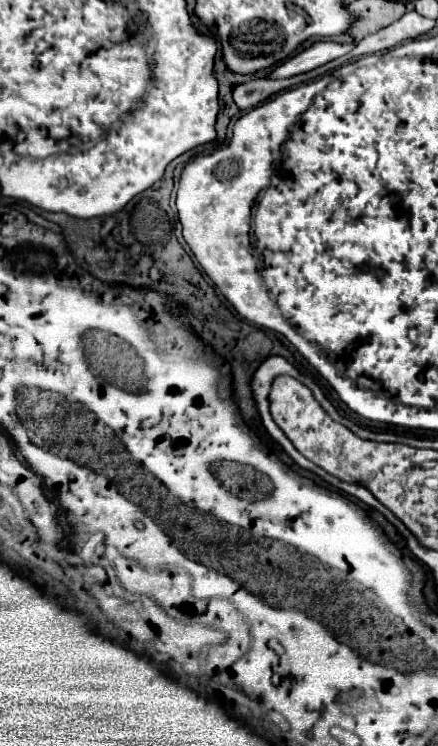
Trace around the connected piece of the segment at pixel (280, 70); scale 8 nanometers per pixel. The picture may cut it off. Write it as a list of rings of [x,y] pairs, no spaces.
[[[315,42],[311,48],[299,52],[297,56],[285,60],[281,66],[277,66],[269,78],[289,78],[295,74],[303,74],[309,70],[315,70],[347,52],[351,52],[353,44],[337,44],[337,42]]]

